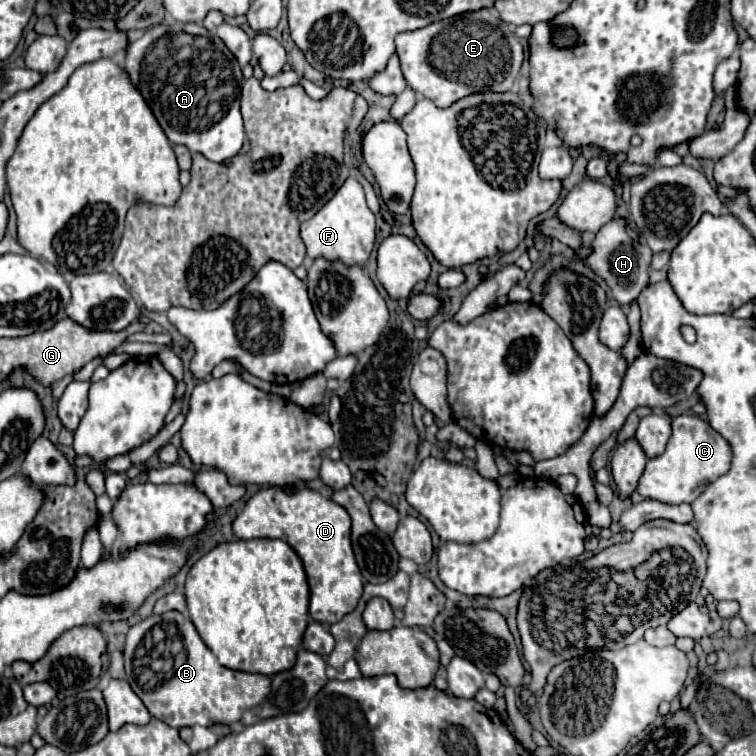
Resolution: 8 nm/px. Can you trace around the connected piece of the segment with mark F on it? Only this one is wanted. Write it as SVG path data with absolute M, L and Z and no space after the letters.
M348 177L346 183L336 191L336 195L312 219L302 223L302 239L312 259L340 259L346 265L364 265L364 261L374 249L374 231L374 213L368 209L364 189L354 177Z

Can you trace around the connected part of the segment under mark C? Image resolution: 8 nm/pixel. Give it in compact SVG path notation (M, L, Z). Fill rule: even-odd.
M680 415L672 421L672 437L668 439L666 451L658 457L648 459L642 477L638 479L636 491L646 499L658 499L662 503L678 505L692 503L696 499L698 487L706 487L716 477L730 469L732 451L726 439L710 427L708 421L698 415Z

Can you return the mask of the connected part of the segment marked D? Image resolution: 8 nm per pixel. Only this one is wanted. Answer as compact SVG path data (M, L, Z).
M306 485L296 487L296 493L292 495L282 487L266 487L248 499L232 527L238 539L280 537L296 549L304 561L310 583L310 615L318 623L338 623L358 605L362 597L362 575L350 543L350 515L330 497L324 497L320 491L308 489Z

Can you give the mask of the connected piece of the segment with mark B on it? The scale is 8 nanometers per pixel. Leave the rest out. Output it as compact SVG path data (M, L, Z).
M178 611L148 617L126 635L126 679L146 709L170 727L230 725L240 721L246 709L258 707L270 693L270 679L260 673L244 673L222 667L196 633L194 623Z

